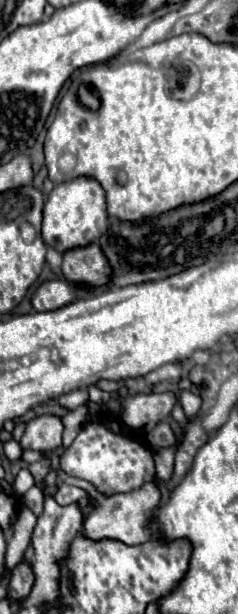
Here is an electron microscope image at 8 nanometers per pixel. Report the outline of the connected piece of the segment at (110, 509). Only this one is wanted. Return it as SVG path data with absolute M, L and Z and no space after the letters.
M56 470L58 472L58 480L64 482L64 484L72 484L72 486L78 486L82 490L88 490L98 506L92 508L92 512L88 514L88 518L84 520L82 524L82 530L80 534L88 540L118 540L122 544L128 544L128 546L138 546L138 544L144 544L150 540L148 532L144 532L144 524L148 524L148 516L152 516L154 508L158 506L160 502L160 490L158 490L158 484L156 482L150 482L150 484L144 484L144 488L140 490L132 490L132 492L126 492L126 494L116 494L116 496L104 496L100 492L96 492L88 482L84 480L78 480L78 478L72 478L68 476L64 470Z

